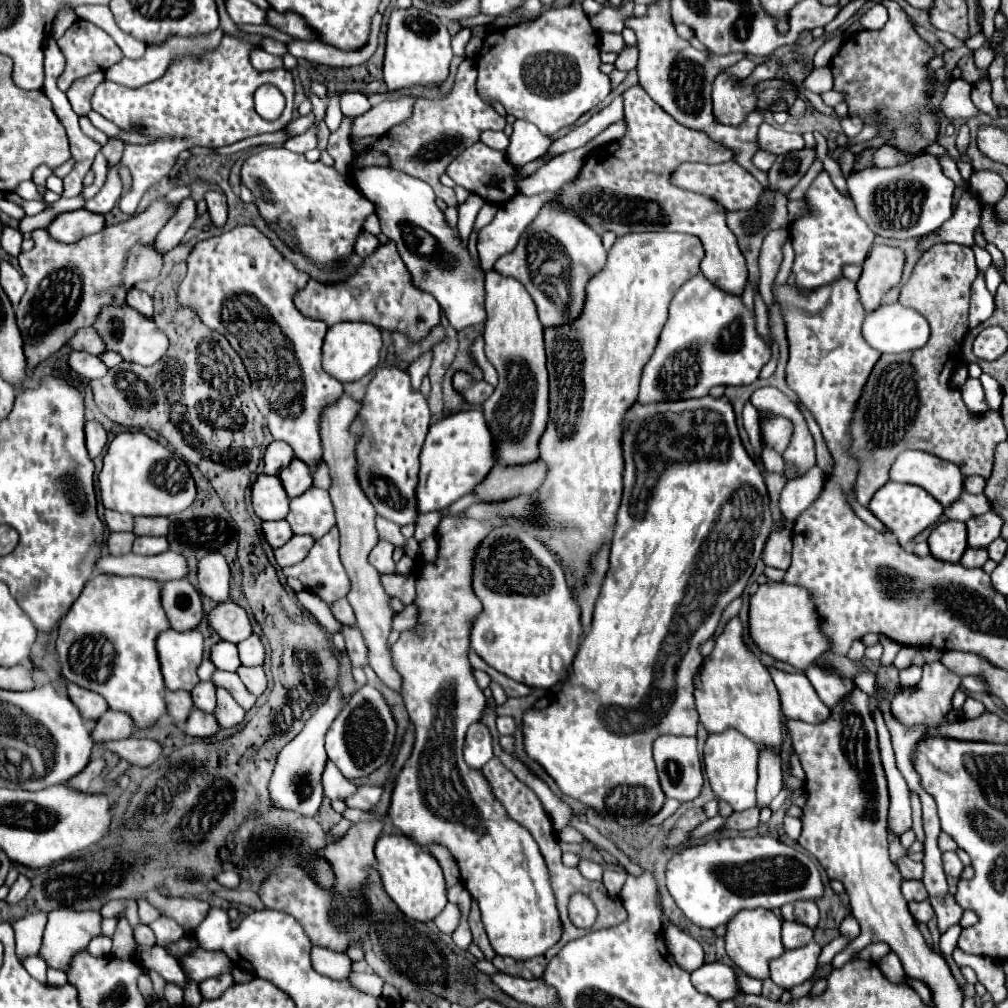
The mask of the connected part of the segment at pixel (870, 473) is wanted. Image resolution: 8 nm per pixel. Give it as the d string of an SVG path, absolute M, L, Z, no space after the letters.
M935 244L919 258L911 278L901 288L899 302L927 318L931 340L909 356L905 352L883 354L865 384L851 426L851 454L861 464L855 484L855 496L861 506L867 506L873 494L889 482L891 464L903 448L923 450L949 460L957 464L965 476L991 476L995 448L999 442L1007 440L1001 414L991 410L981 418L973 418L961 400L961 392L949 386L955 360L959 360L961 342L969 330L969 292L975 278L975 254L969 246Z

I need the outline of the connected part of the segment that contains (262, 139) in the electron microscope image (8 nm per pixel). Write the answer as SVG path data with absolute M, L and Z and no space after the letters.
M280 130L275 133L265 133L265 134L249 137L230 146L213 148L213 149L215 153L219 155L232 155L234 153L259 145L280 147L288 139L289 137L287 136L287 134L285 134L283 130Z

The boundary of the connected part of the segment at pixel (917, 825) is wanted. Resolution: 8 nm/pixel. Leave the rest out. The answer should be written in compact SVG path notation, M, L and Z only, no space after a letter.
M911 792L911 806L913 806L913 832L917 834L917 840L925 840L923 834L923 820L921 820L921 802L915 792Z

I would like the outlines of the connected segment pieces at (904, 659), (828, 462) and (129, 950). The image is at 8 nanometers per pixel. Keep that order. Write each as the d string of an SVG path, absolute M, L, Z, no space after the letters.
M903 646L894 660L894 665L899 670L910 666L913 656L915 656L915 654L920 650L921 648L915 648L912 646Z
M799 403L798 407L802 412L809 431L814 438L817 465L823 470L825 475L829 476L829 474L831 474L831 470L833 470L833 458L825 444L820 427L802 403Z
M123 912L117 914L117 932L111 936L111 940L113 940L113 956L131 958L135 954L137 944L135 944L135 938L131 936L131 926Z

